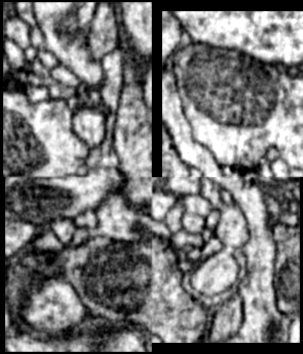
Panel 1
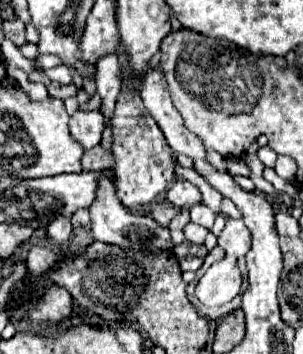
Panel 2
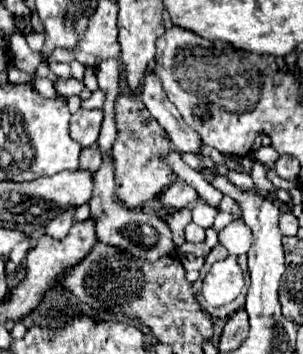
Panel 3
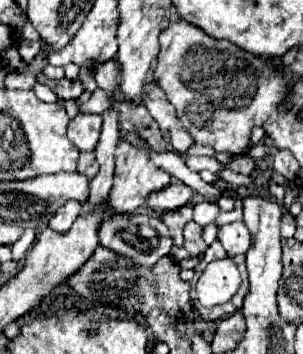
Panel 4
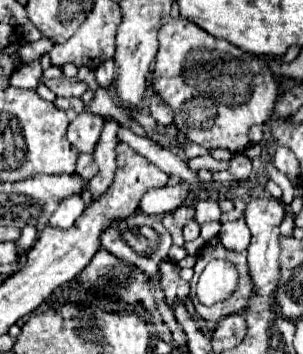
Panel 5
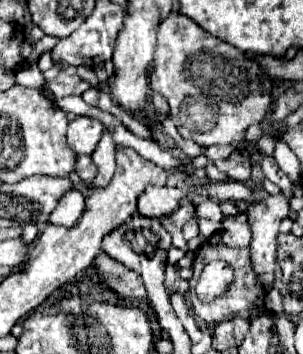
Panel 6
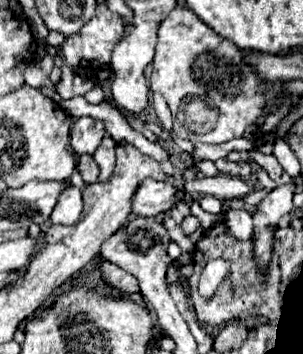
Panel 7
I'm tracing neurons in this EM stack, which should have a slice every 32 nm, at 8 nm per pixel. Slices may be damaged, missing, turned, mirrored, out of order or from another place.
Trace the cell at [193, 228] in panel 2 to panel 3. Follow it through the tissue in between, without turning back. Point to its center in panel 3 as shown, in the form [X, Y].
[194, 234]

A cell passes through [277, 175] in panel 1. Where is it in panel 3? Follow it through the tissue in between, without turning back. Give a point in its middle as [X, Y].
[268, 156]

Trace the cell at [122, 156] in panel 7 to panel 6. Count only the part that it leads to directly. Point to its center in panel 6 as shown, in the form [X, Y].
[64, 252]

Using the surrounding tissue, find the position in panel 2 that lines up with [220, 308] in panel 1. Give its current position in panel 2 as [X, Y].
[223, 319]

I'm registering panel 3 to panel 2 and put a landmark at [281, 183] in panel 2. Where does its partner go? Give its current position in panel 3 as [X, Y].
[283, 184]

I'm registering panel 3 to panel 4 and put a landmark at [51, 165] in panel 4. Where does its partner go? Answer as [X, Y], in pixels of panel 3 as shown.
[50, 166]

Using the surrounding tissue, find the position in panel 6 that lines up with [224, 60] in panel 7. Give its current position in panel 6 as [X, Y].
[222, 62]

